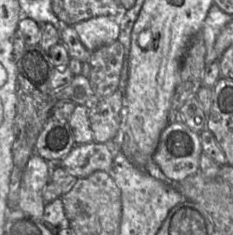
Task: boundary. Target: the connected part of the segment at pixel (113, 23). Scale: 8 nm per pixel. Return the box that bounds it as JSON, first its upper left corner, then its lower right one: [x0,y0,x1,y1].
[73,16,120,52]

